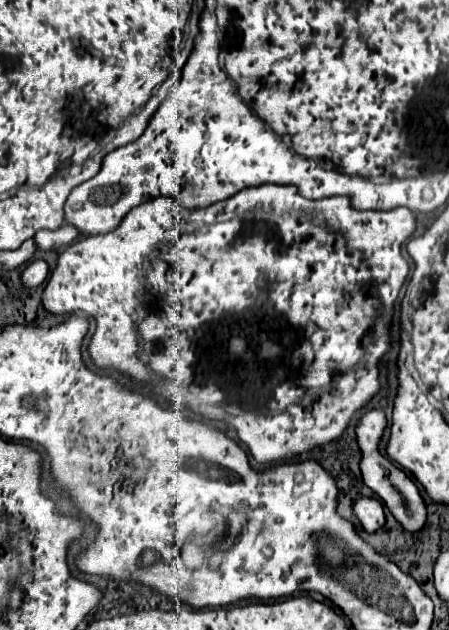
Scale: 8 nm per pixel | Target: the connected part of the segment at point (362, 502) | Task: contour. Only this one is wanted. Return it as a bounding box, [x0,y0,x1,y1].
[354,498,386,532]

